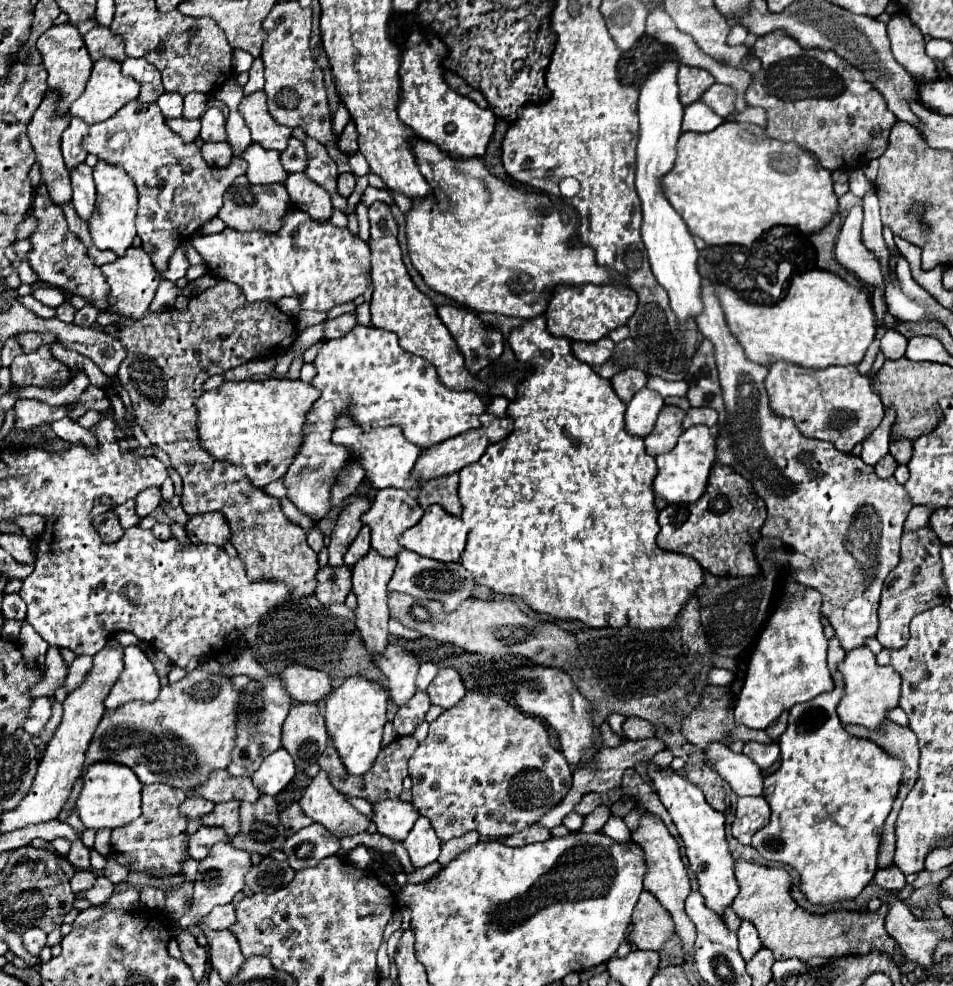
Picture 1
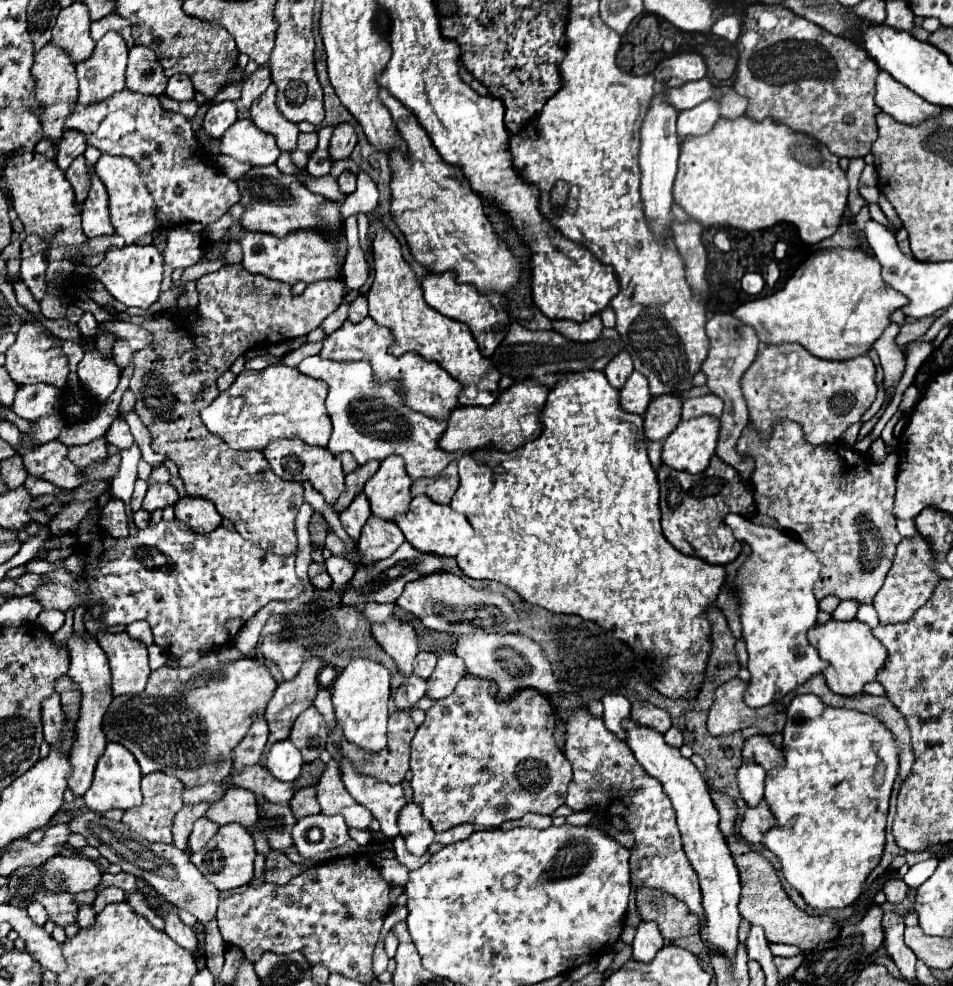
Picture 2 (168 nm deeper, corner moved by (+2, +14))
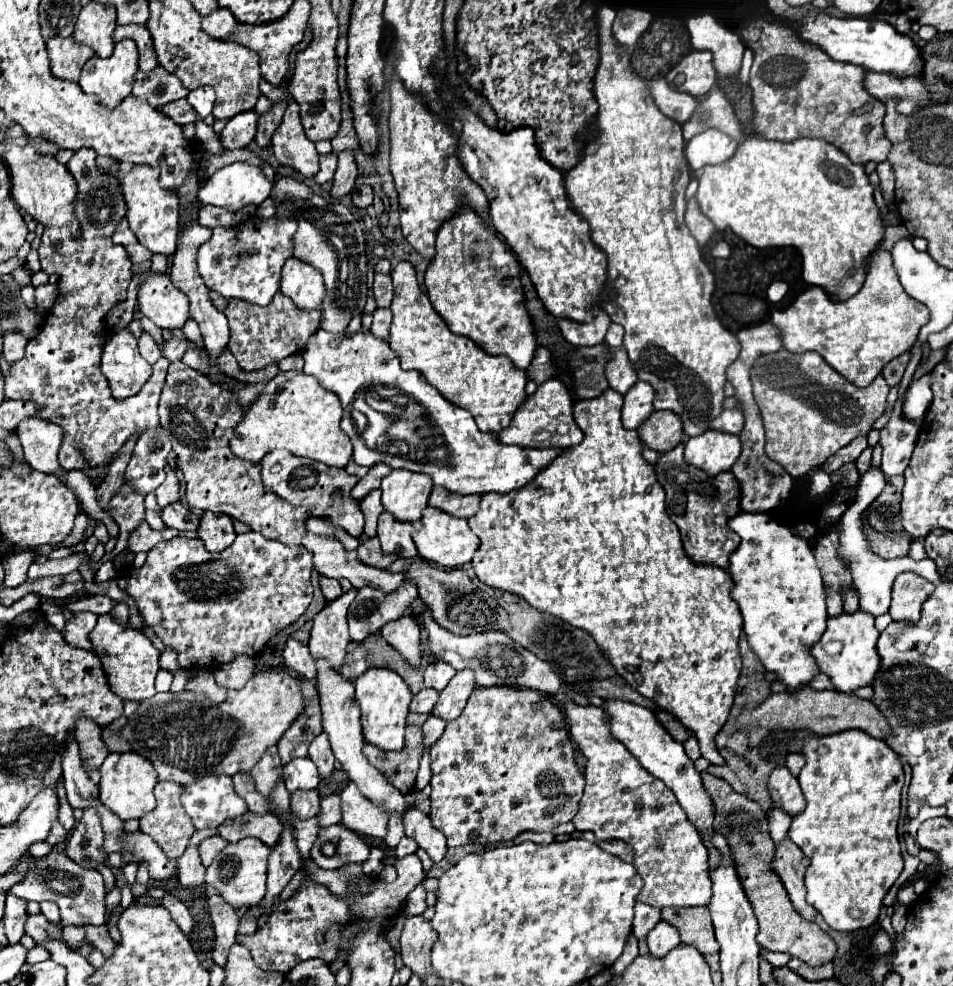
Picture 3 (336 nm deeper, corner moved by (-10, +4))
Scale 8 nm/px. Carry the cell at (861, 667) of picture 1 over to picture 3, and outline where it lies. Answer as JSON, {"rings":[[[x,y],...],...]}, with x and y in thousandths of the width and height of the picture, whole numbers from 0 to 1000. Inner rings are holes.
{"rings":[[[905,619],[896,623],[881,623],[869,627],[869,637],[858,653],[852,655],[852,665],[856,667],[860,680],[873,690],[879,702],[894,704],[900,698],[915,696],[919,682],[923,680],[923,663],[919,661],[919,649],[923,641],[917,635],[917,627]]]}

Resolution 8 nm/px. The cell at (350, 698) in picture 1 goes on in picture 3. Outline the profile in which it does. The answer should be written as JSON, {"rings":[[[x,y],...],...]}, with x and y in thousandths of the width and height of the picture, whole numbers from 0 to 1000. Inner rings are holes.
{"rings":[[[388,677],[371,692],[374,696],[374,712],[380,722],[380,742],[382,751],[401,761],[420,761],[424,757],[424,736],[428,714],[432,710],[432,702],[426,692],[407,677]]]}

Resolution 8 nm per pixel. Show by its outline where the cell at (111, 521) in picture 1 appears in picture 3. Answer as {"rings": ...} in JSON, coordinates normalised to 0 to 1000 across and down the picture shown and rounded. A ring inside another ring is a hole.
{"rings":[[[147,529],[147,533],[136,540],[134,544],[134,558],[139,560],[155,560],[159,558],[166,550],[185,546],[189,540],[180,538],[180,535],[172,535],[172,538],[159,538],[153,529]]]}

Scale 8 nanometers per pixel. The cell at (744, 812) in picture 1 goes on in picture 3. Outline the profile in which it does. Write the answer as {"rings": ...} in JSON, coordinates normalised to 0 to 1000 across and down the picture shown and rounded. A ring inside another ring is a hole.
{"rings":[[[823,850],[818,856],[814,856],[814,866],[810,872],[810,880],[821,892],[833,921],[848,933],[854,933],[856,923],[846,915],[846,905],[844,905],[844,866],[839,860],[829,852]]]}

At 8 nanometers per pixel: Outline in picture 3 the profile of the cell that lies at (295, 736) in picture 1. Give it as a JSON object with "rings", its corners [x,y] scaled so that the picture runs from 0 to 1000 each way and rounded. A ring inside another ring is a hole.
{"rings":[[[340,742],[336,746],[332,746],[332,751],[327,751],[327,755],[323,759],[323,767],[332,775],[338,789],[348,785],[348,781],[350,781],[350,765],[348,765],[344,746]]]}

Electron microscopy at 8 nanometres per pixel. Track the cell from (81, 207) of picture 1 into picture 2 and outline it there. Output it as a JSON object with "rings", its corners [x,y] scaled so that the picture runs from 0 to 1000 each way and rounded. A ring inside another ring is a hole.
{"rings":[[[97,176],[97,189],[94,189],[92,201],[88,205],[86,231],[92,241],[120,237],[120,231],[115,225],[115,215],[113,215],[113,197],[101,176]]]}

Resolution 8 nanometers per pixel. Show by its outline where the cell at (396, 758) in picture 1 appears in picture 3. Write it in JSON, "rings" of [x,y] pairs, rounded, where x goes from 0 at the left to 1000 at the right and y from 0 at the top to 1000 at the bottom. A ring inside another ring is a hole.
{"rings":[[[439,736],[426,738],[426,753],[424,753],[424,759],[418,763],[405,763],[395,757],[382,755],[382,765],[388,771],[388,775],[397,779],[403,785],[403,789],[422,805],[428,805],[434,801],[439,775],[445,761],[447,757],[443,751],[443,740]]]}

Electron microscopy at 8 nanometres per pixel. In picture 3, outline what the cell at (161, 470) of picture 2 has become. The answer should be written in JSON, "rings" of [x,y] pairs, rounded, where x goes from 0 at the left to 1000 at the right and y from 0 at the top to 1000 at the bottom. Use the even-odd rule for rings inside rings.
{"rings":[[[174,477],[174,487],[164,495],[164,505],[166,505],[166,513],[168,515],[172,515],[172,513],[176,513],[176,511],[180,511],[180,509],[185,509],[187,505],[189,505],[189,501],[187,501],[187,497],[189,497],[189,493],[187,493],[187,485],[185,485],[185,481],[183,481],[183,477]]]}

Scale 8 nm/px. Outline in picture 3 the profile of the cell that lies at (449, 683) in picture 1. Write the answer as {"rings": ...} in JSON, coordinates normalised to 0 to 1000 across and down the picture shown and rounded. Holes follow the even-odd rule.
{"rings":[[[483,680],[478,686],[470,692],[470,696],[462,702],[462,708],[453,720],[455,726],[464,730],[481,728],[497,700],[497,682],[495,680]]]}

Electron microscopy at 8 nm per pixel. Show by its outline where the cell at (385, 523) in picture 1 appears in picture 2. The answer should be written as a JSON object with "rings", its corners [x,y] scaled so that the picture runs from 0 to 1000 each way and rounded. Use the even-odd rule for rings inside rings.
{"rings":[[[407,462],[399,471],[397,479],[384,489],[382,501],[388,509],[390,521],[403,527],[413,527],[416,521],[430,513],[432,487],[426,479],[420,462]]]}

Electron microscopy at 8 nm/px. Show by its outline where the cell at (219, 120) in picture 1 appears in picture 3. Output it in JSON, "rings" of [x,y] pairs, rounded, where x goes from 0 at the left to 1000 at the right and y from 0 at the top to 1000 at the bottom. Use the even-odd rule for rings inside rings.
{"rings":[[[267,112],[248,116],[248,118],[237,126],[237,130],[235,130],[233,136],[231,136],[231,140],[233,140],[233,144],[235,144],[235,150],[237,150],[237,152],[258,150],[260,144],[269,138],[269,122],[271,122],[271,116],[269,116]]]}

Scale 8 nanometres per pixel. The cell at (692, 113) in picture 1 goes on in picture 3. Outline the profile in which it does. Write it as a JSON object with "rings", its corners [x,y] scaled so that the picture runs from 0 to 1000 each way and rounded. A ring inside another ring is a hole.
{"rings":[[[743,130],[730,138],[726,138],[726,142],[720,144],[720,162],[724,166],[724,170],[735,172],[737,168],[743,166],[756,166],[760,162],[764,162],[770,154],[772,154],[774,144],[768,142],[766,138],[762,138],[760,134],[751,132],[751,130]]]}

